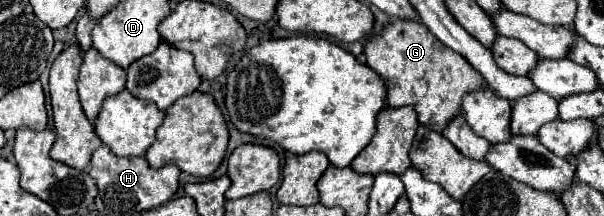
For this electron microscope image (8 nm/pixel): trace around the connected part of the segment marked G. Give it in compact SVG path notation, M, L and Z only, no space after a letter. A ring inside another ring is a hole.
M419 20L389 22L381 34L373 34L363 50L367 66L381 76L387 86L387 104L391 108L413 104L419 124L443 132L447 120L461 112L461 98L483 86L483 76L455 50L439 44Z

